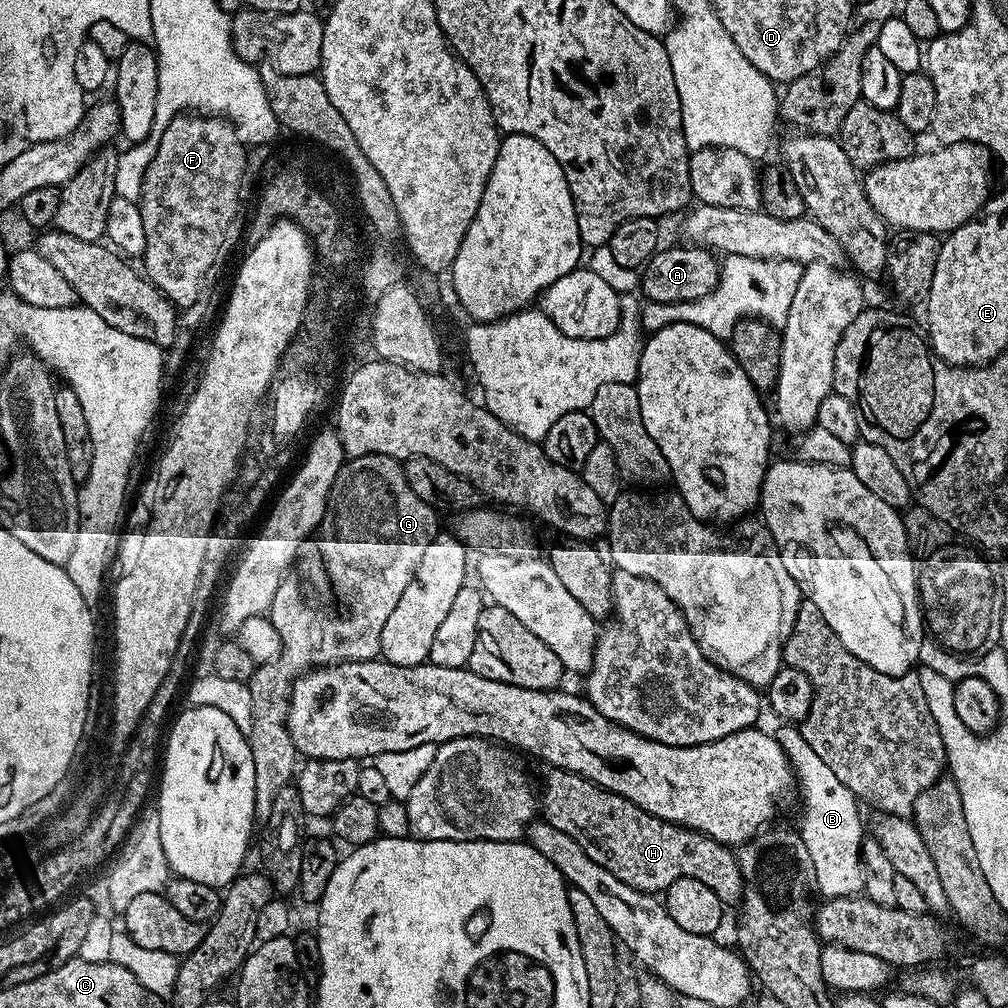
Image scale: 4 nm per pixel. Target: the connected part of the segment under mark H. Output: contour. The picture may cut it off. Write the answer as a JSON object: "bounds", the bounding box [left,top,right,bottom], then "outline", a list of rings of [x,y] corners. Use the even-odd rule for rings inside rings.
{"bounds":[538,767,744,906],"outline":[[[549,767],[544,776],[544,793],[538,796],[538,804],[542,809],[542,819],[555,830],[570,835],[579,846],[599,866],[614,874],[626,886],[639,892],[649,894],[664,894],[676,879],[696,878],[714,890],[724,906],[736,906],[744,898],[744,875],[740,872],[740,861],[737,853],[727,844],[719,844],[701,832],[692,828],[683,828],[680,824],[671,824],[622,798],[618,794],[608,792],[591,784],[573,772],[565,772],[562,768]]]}

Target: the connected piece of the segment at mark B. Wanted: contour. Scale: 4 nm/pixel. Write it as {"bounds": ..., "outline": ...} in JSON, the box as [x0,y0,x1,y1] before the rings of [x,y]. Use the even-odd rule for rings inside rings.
{"bounds":[778,726,866,898],"outline":[[[784,726],[778,732],[782,750],[792,764],[798,792],[804,795],[804,822],[798,826],[810,858],[814,858],[816,886],[824,898],[834,896],[855,896],[864,890],[864,863],[860,848],[866,839],[866,828],[860,825],[858,798],[842,781],[830,771],[830,766],[814,754],[814,750],[803,738],[799,727]],[[857,804],[857,805],[856,805]],[[865,832],[865,833],[864,833]]]}

